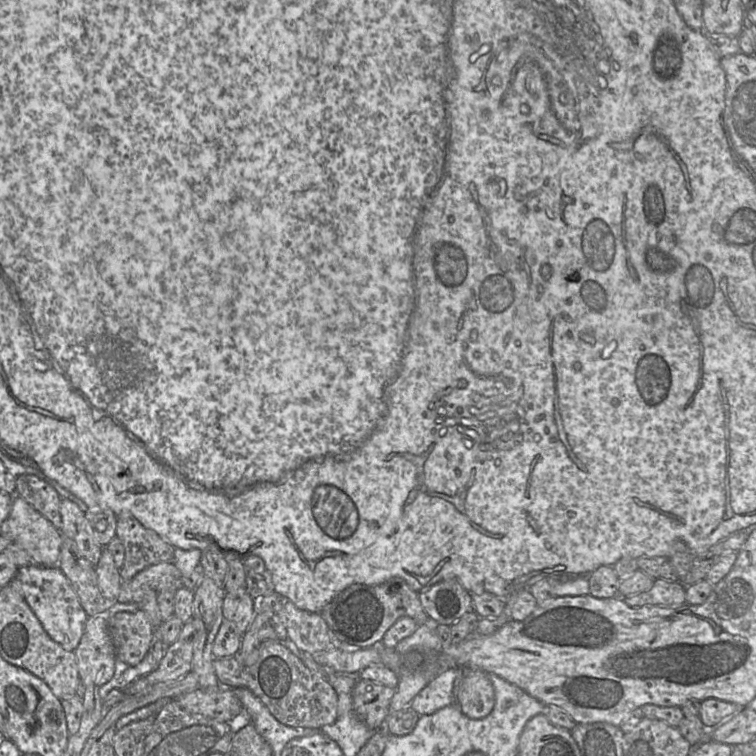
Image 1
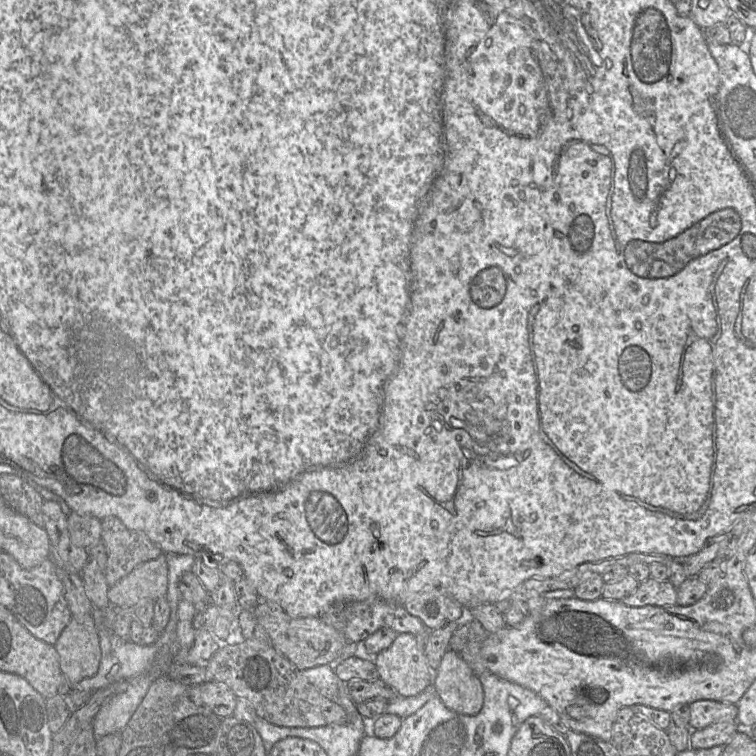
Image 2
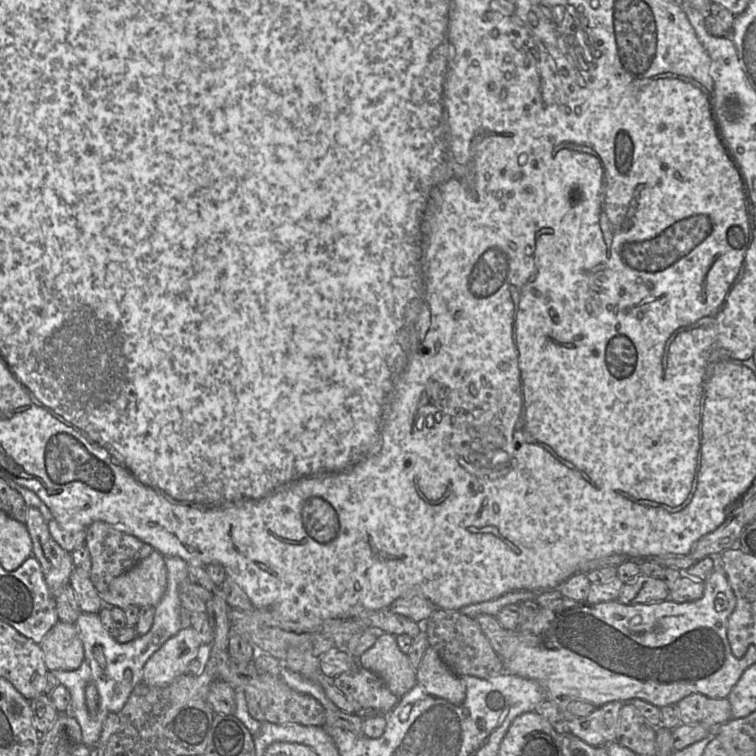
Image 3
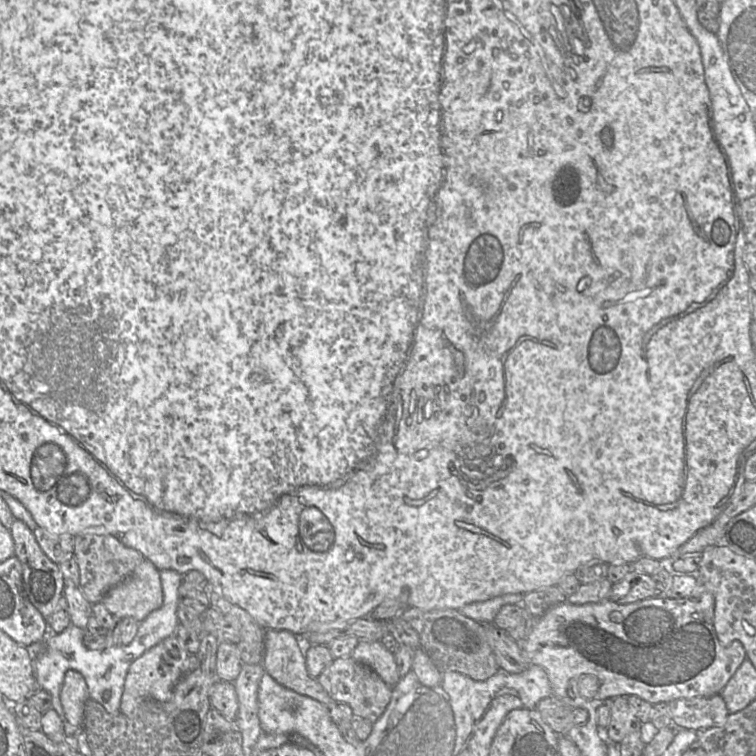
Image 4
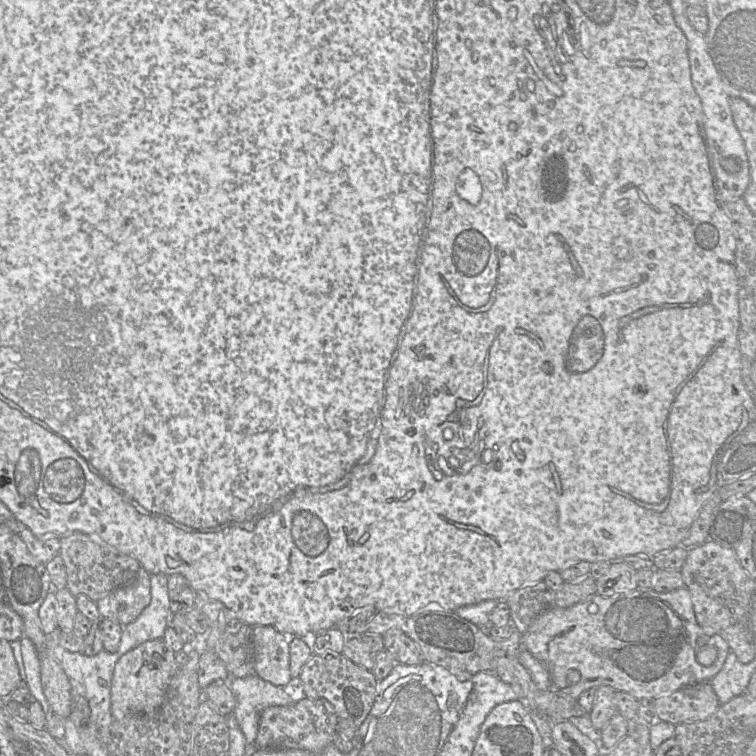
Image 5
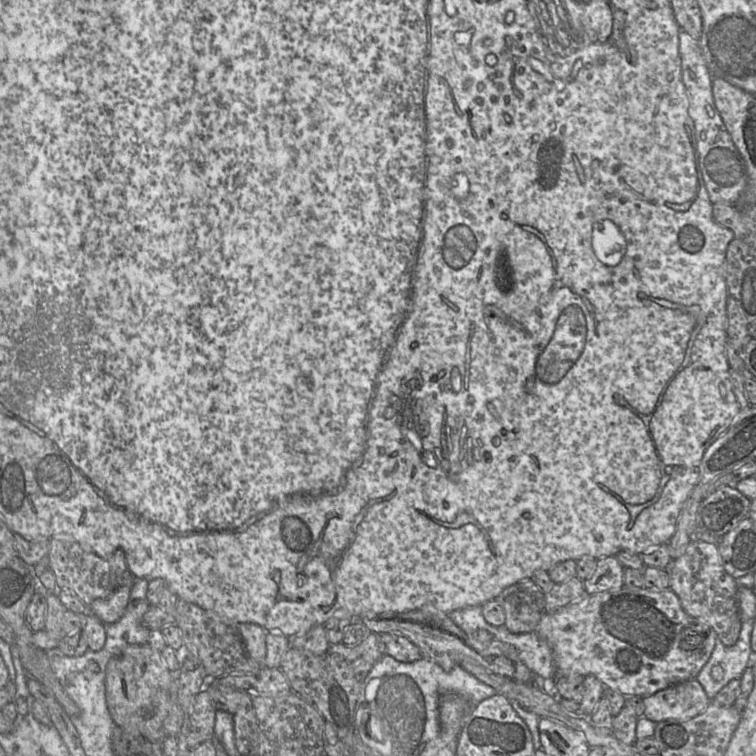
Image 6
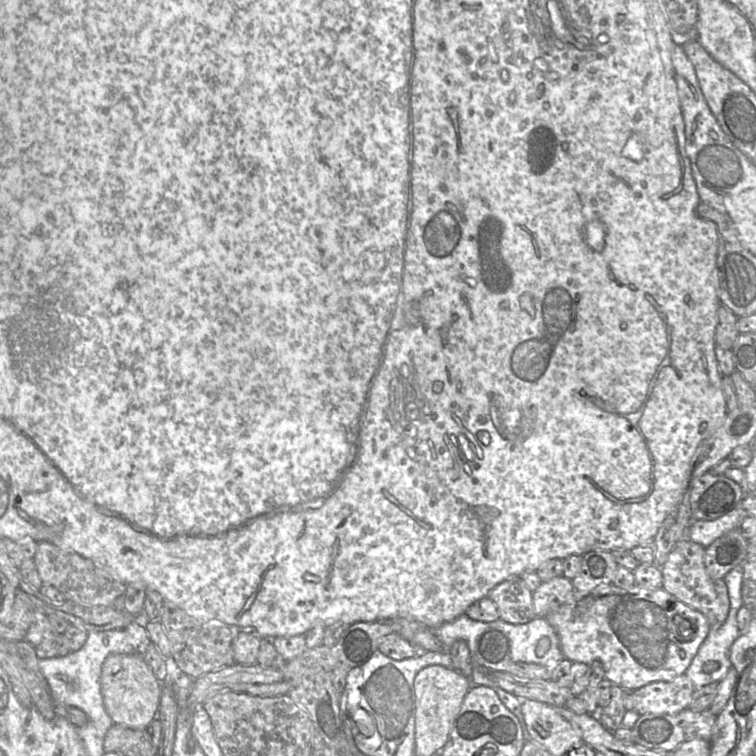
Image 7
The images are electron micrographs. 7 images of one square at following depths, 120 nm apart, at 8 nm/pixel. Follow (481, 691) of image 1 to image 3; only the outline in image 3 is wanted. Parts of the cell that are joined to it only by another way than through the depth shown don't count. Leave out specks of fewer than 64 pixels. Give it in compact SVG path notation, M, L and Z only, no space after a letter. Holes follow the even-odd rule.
M428 647L420 665L416 668L417 682L430 694L453 704L461 704L466 697L466 687L440 658L438 652Z

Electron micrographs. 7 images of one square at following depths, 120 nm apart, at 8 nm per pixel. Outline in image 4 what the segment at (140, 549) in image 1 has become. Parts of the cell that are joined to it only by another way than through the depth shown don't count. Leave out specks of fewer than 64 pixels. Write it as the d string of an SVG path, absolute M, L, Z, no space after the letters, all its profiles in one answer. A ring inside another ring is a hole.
M82 534L74 537L72 555L79 566L78 587L92 604L100 602L110 589L129 576L145 559L139 551L125 546L111 535Z

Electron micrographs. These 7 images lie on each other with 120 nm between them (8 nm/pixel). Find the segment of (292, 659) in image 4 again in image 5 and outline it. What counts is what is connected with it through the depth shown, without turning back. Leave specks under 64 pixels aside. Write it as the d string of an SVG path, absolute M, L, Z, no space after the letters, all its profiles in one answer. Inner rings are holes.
M252 626L253 673L276 686L288 685L292 680L289 640L272 626Z

